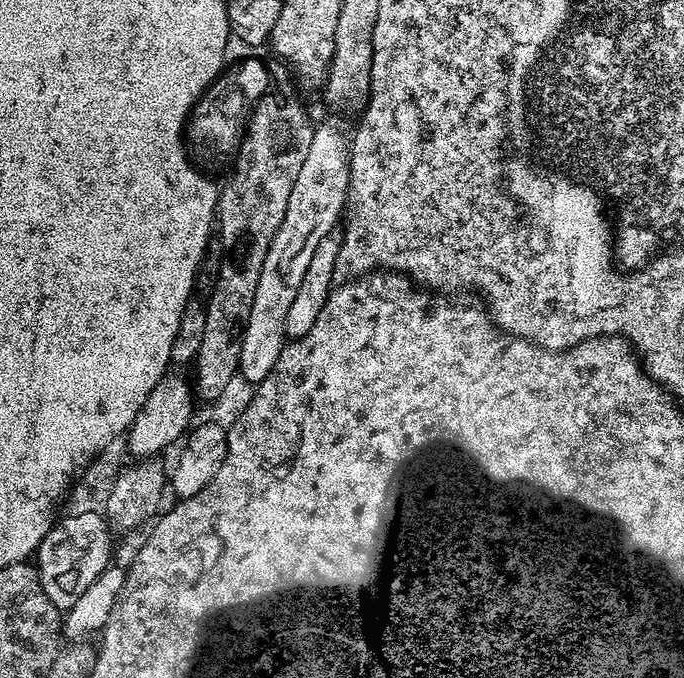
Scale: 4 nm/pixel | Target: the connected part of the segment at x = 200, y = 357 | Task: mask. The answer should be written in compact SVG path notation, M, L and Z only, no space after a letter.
M269 90L260 101L254 106L252 115L244 129L244 136L241 138L239 152L234 157L236 169L232 172L232 177L228 180L228 185L222 188L216 202L216 224L218 225L218 241L221 244L221 272L218 274L218 282L214 286L212 293L206 301L206 330L202 334L202 346L198 346L198 354L194 361L196 368L196 380L194 379L194 396L197 401L216 400L232 384L232 379L237 379L240 371L240 343L244 337L244 323L248 320L250 310L254 306L254 290L258 290L258 274L262 274L262 262L266 262L266 250L270 250L270 242L274 242L274 234L278 234L278 226L282 226L282 218L286 218L286 206L290 203L290 194L294 191L294 182L298 179L298 174L302 171L302 166L306 163L306 154L310 151L312 141L312 130L314 120L308 117L308 112L292 96L287 96L284 92Z

